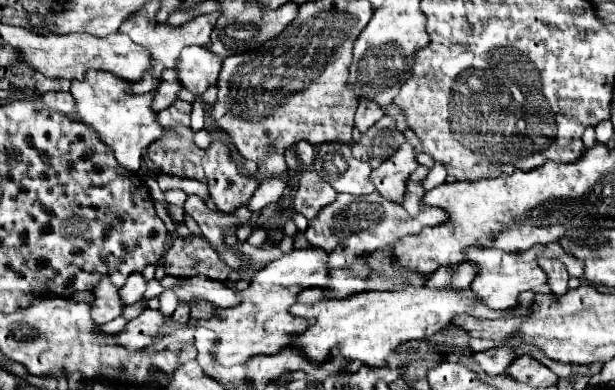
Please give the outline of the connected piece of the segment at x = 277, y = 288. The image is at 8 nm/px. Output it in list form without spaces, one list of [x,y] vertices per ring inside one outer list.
[[[294,249],[282,255],[278,261],[268,263],[264,269],[256,271],[242,291],[242,303],[230,309],[216,309],[208,327],[216,333],[214,355],[216,361],[224,367],[244,365],[254,355],[274,355],[284,347],[292,333],[304,331],[306,321],[288,313],[290,305],[296,303],[296,297],[306,287],[318,287],[330,281],[328,277],[328,259],[324,251],[314,249]]]

